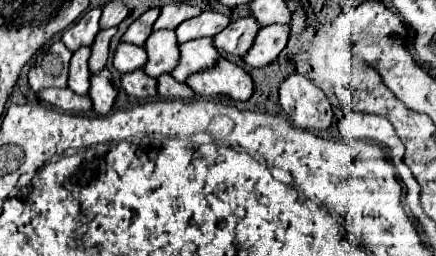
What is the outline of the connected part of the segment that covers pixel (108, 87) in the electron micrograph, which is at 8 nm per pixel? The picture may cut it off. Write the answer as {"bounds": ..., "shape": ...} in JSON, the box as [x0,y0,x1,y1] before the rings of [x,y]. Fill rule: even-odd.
{"bounds":[88,68,116,114],"shape":[[[106,68],[90,76],[88,98],[90,98],[92,110],[96,110],[96,114],[108,114],[112,110],[114,100],[116,100],[116,88],[114,88],[110,72]]]}

